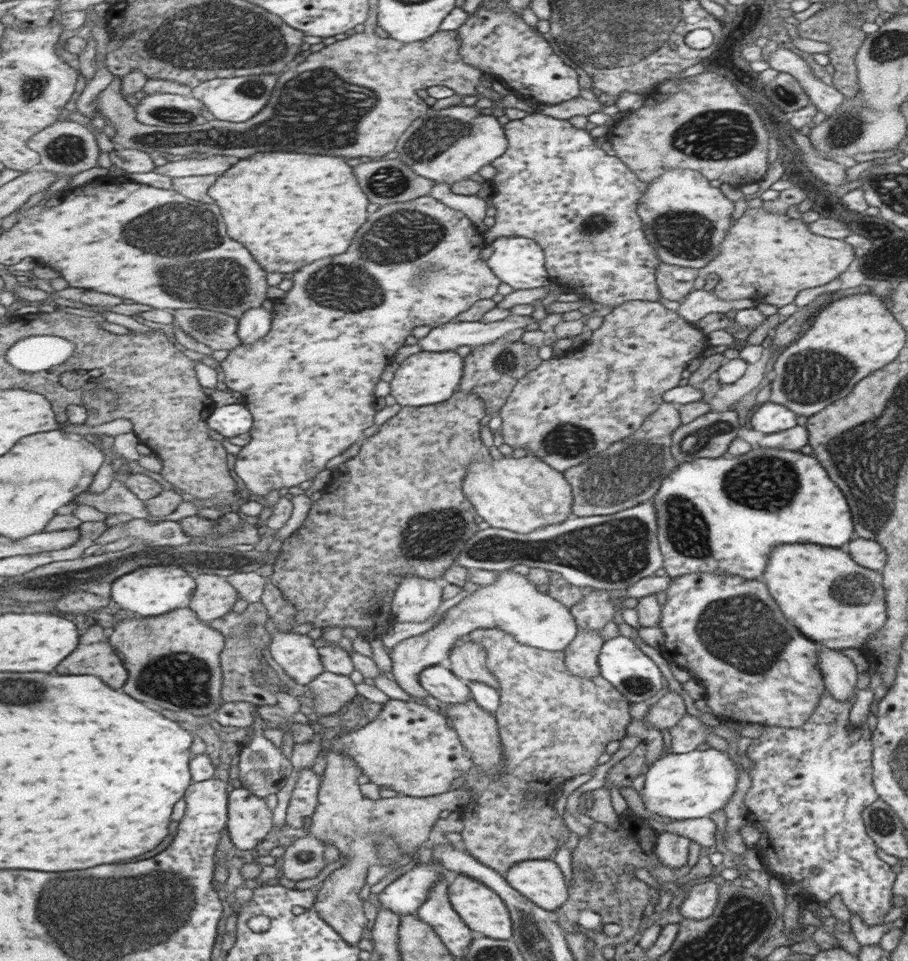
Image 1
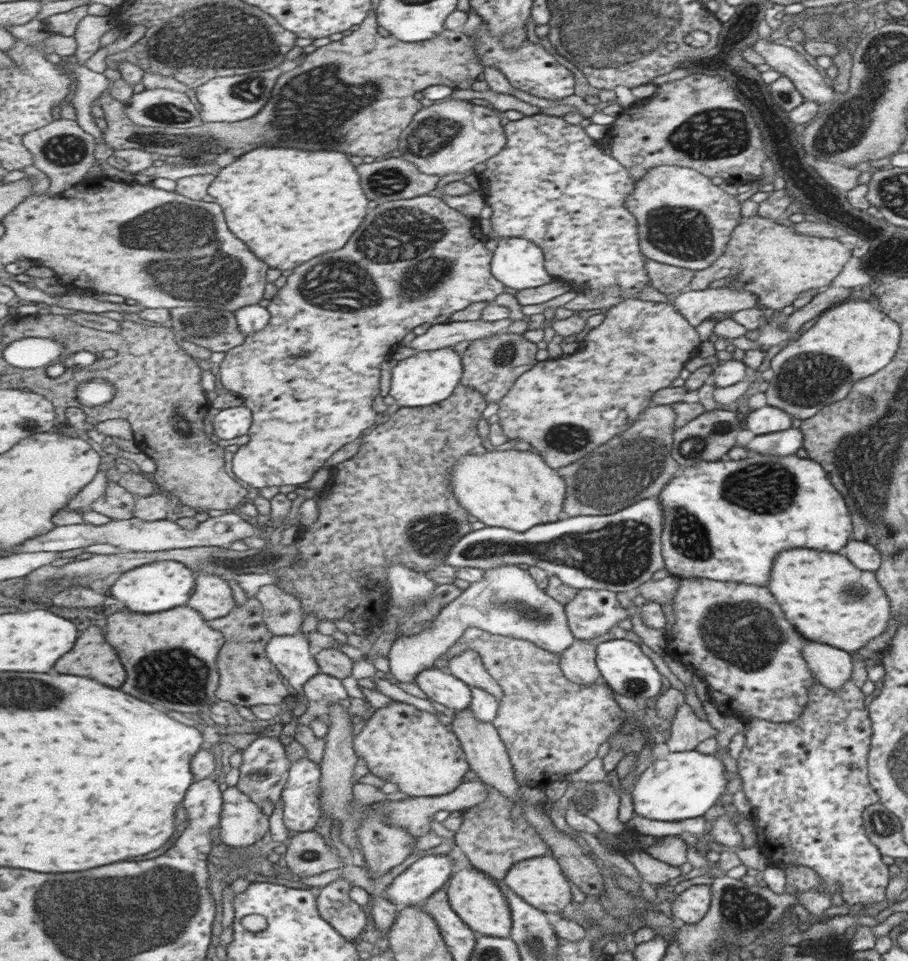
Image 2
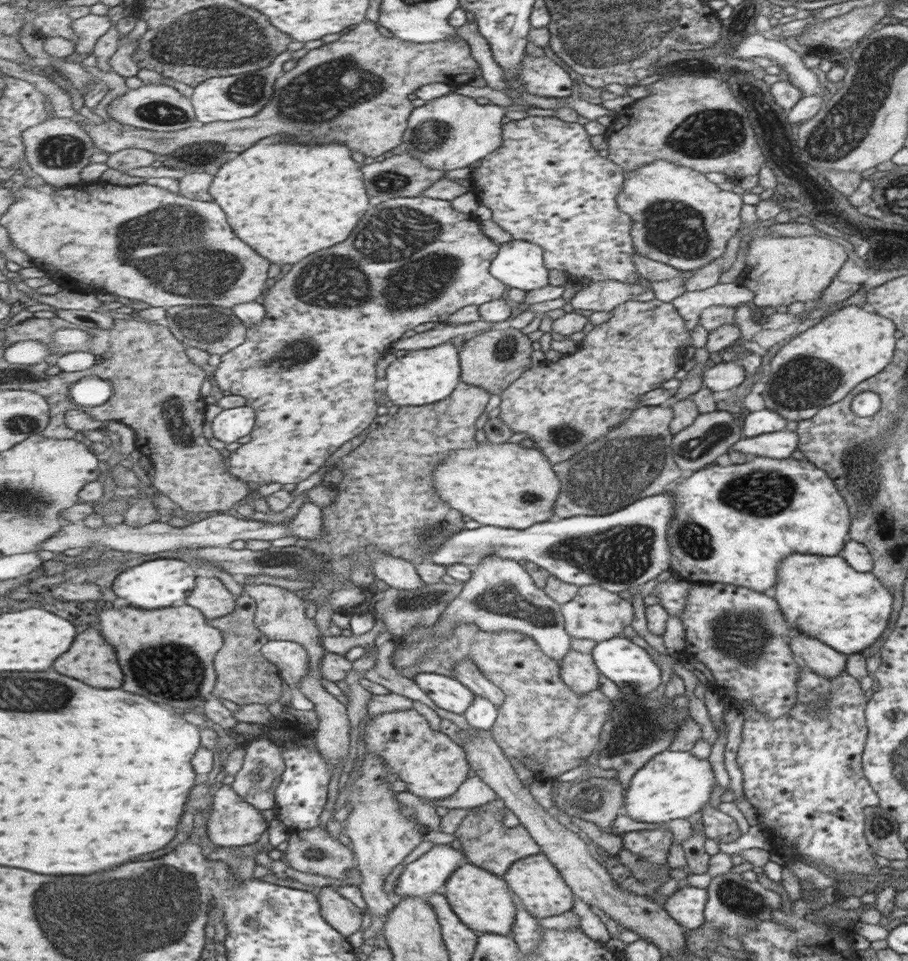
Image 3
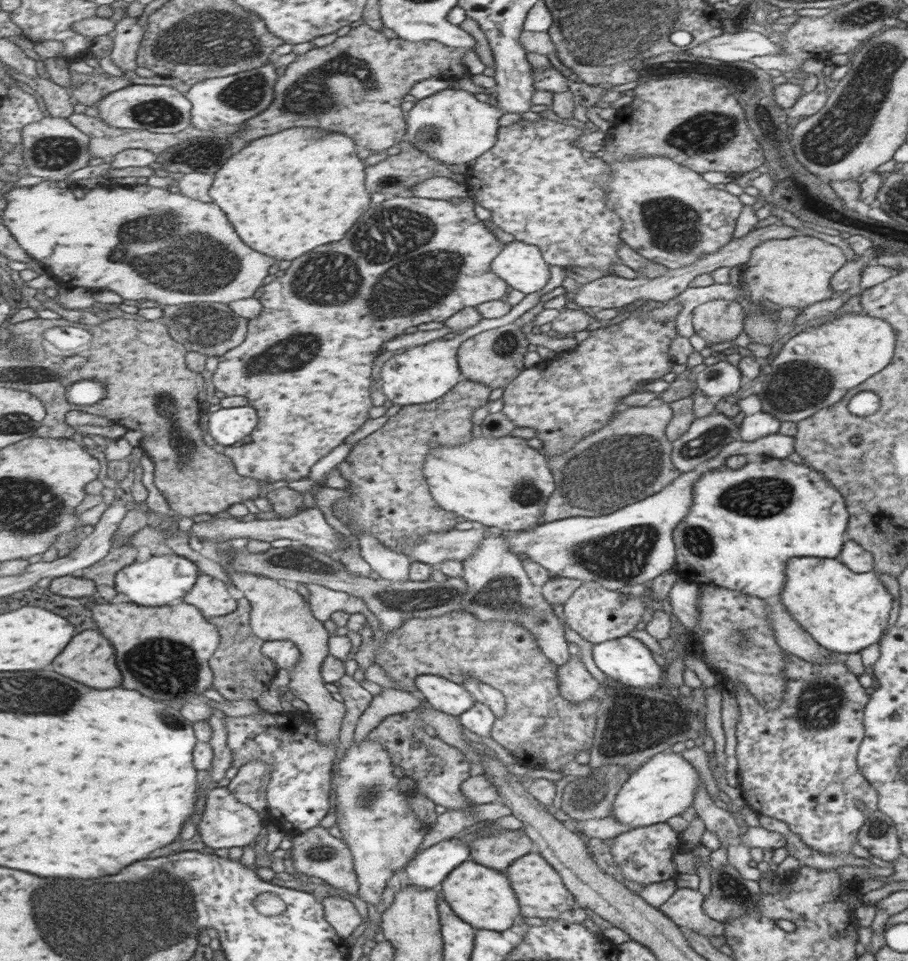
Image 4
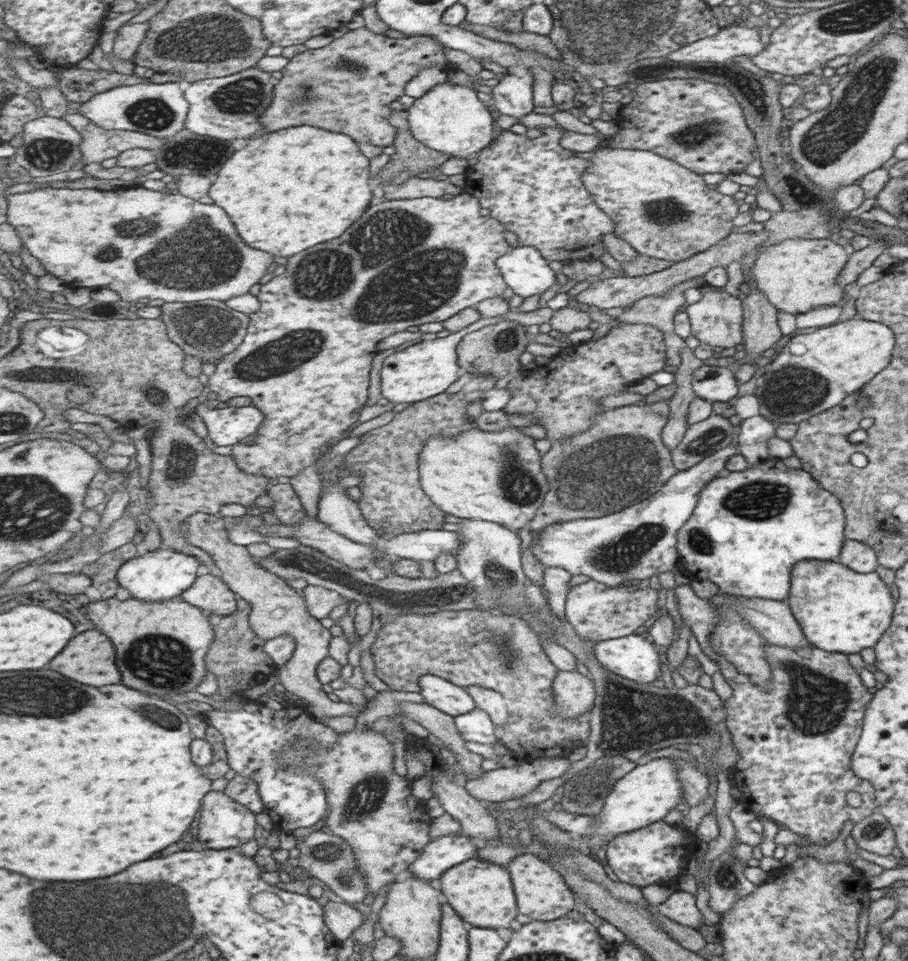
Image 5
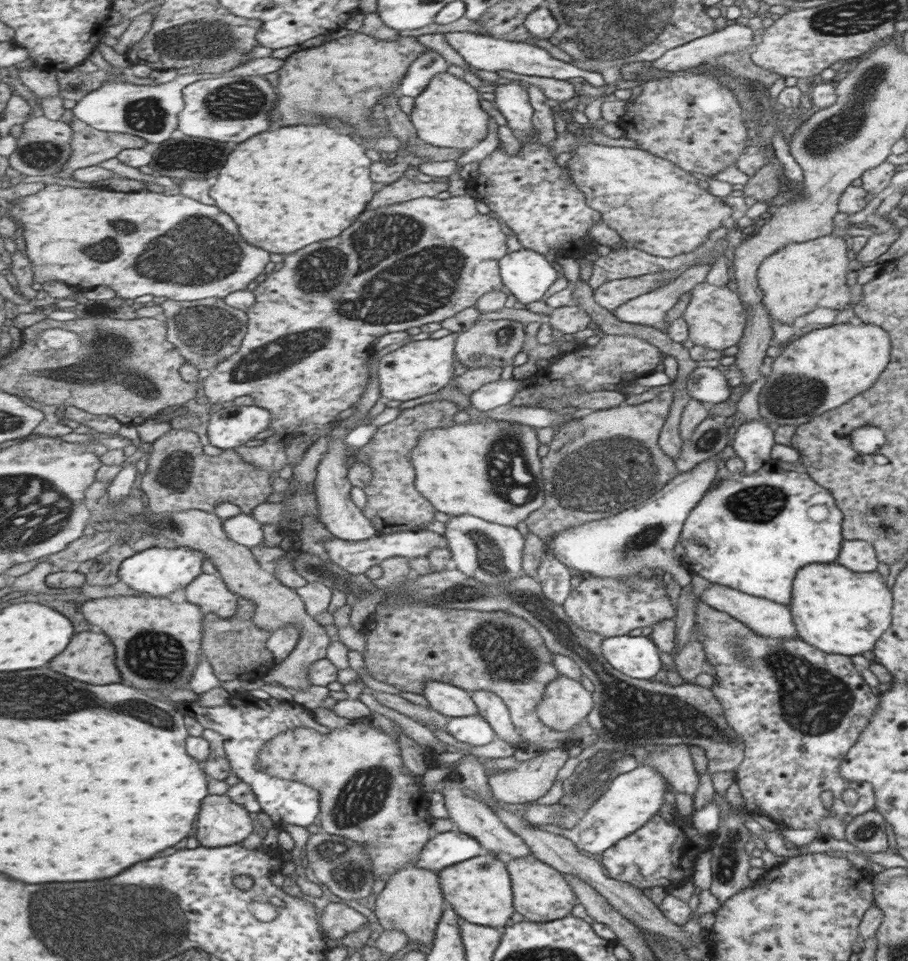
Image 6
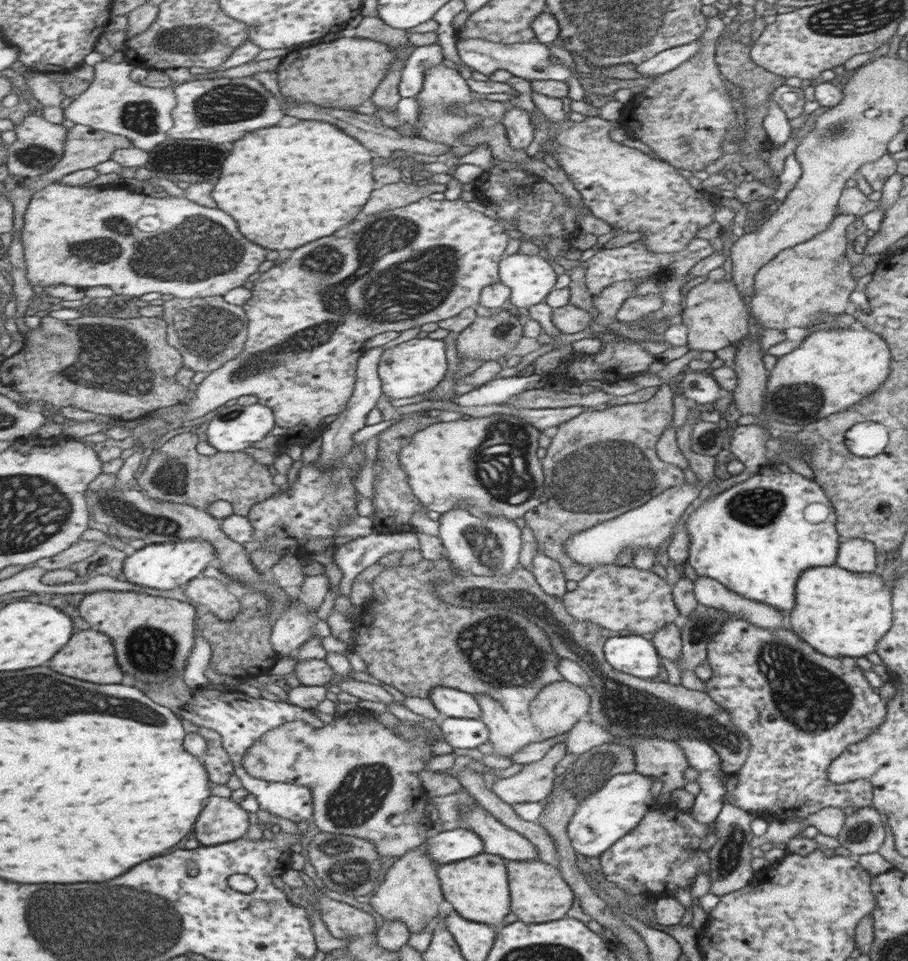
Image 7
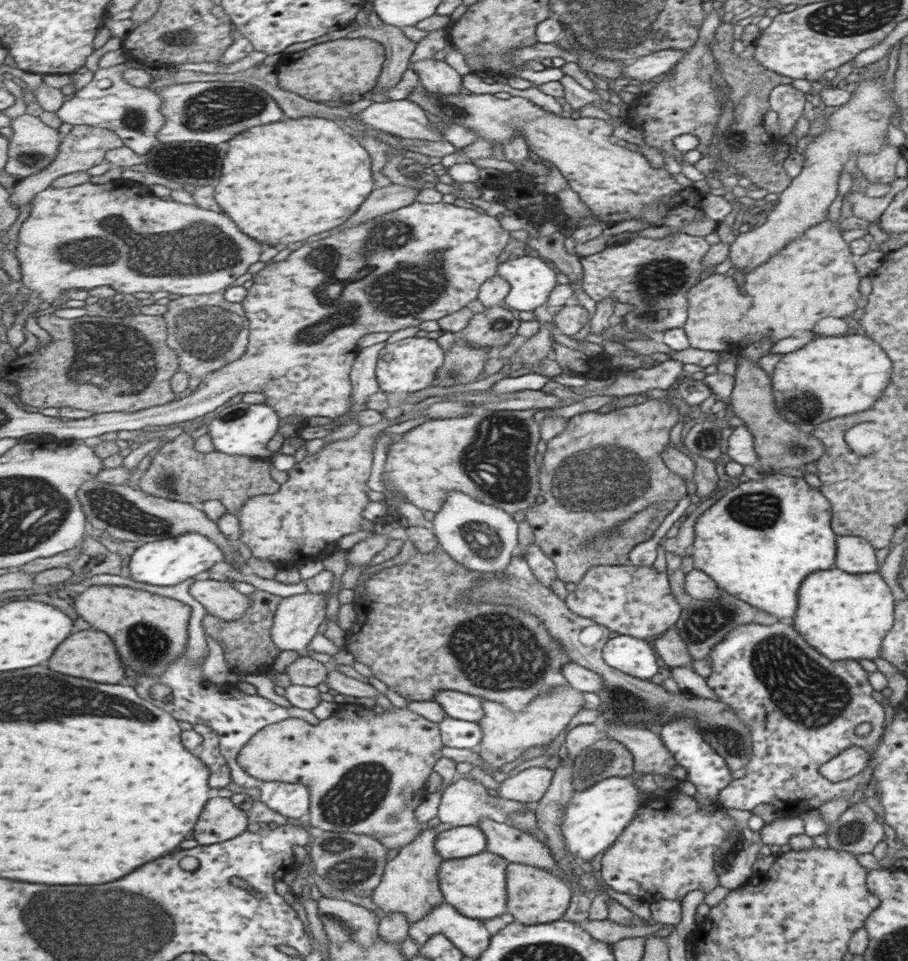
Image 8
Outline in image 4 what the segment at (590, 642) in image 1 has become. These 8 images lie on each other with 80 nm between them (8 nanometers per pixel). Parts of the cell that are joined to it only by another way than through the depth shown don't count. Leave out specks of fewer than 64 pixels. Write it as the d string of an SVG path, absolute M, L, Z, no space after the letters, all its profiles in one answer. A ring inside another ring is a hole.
M579 654L571 655L565 665L557 667L556 679L559 680L560 695L572 703L591 700L599 686L583 666Z

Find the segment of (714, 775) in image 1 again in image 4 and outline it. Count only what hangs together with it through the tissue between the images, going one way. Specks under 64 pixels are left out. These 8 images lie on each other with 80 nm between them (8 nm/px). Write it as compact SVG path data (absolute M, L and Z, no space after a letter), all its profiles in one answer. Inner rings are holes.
M657 752L629 773L627 780L612 800L610 816L615 817L629 829L665 822L667 818L680 815L691 806L691 802L695 800L698 784L699 776L695 768L679 753Z

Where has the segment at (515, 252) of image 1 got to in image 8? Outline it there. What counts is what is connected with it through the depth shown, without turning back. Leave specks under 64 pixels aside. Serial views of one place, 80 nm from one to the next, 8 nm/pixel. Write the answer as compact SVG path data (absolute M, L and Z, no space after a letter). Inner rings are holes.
M509 256L499 264L496 274L505 280L510 288L504 303L518 312L532 311L541 306L557 284L555 272L547 264L543 264L539 256Z

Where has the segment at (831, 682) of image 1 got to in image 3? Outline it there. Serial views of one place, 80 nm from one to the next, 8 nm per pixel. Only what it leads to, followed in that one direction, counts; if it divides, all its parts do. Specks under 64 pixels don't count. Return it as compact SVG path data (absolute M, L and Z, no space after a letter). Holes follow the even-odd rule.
M790 627L790 649L796 660L823 678L835 678L845 669L846 655Z

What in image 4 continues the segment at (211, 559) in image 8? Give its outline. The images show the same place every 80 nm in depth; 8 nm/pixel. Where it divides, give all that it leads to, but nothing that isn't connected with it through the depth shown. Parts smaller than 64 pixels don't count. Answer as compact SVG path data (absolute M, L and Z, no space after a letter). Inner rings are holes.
M175 554L151 556L147 561L134 562L120 570L116 574L116 589L141 606L173 606L188 596L200 575L197 564L185 557Z

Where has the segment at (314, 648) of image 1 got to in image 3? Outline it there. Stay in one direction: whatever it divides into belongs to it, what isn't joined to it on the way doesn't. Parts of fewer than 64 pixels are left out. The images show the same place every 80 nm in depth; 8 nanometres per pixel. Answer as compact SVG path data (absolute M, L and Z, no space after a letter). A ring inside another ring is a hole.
M270 640L261 648L263 657L278 669L282 681L288 687L286 700L291 708L297 710L315 709L312 701L306 698L299 689L300 682L309 675L310 656L308 650L295 641Z

